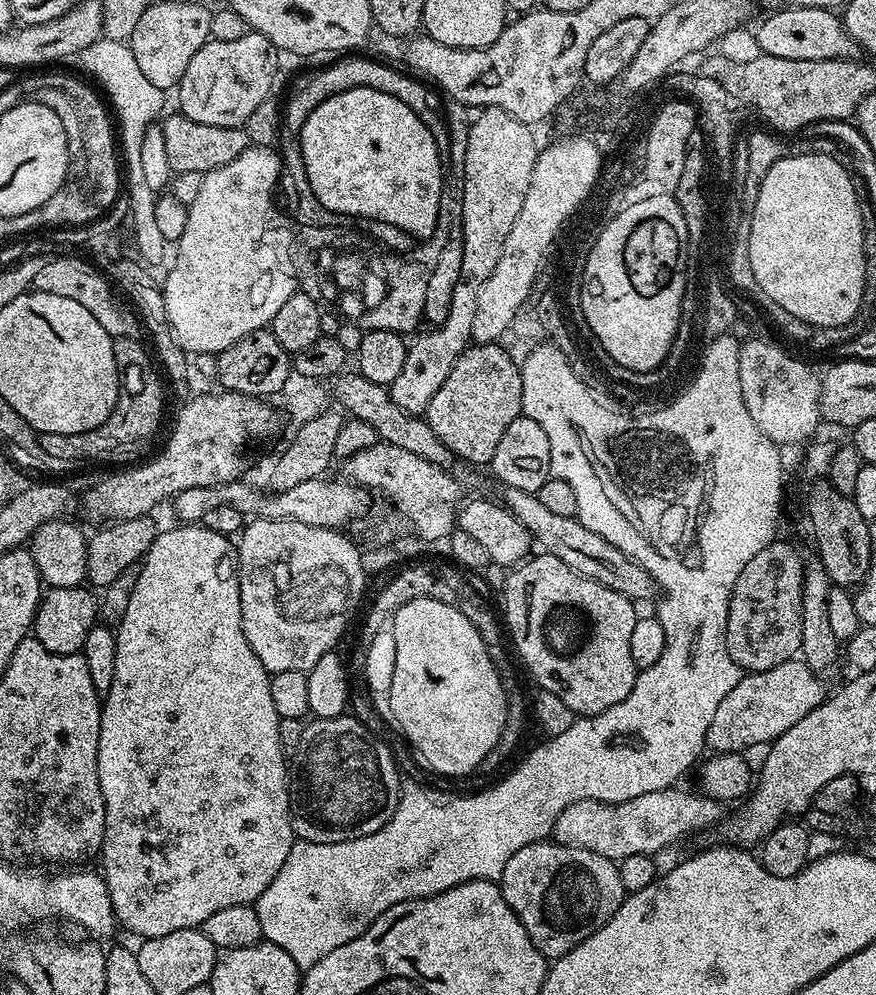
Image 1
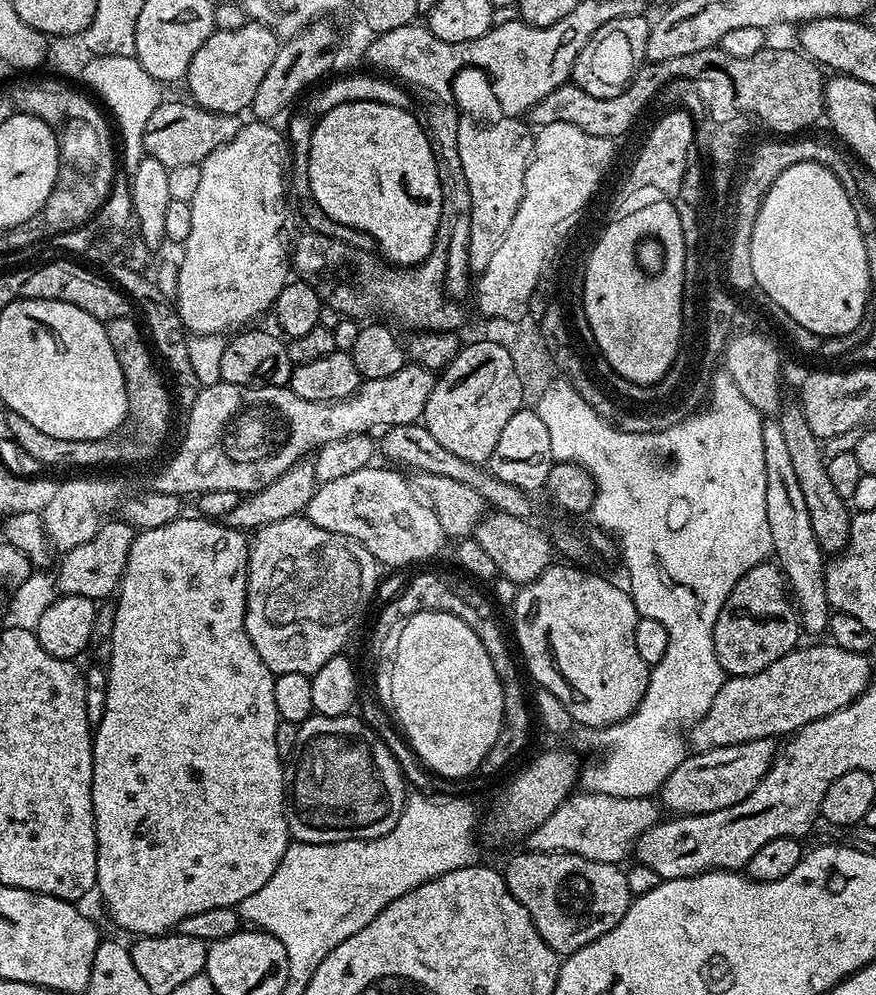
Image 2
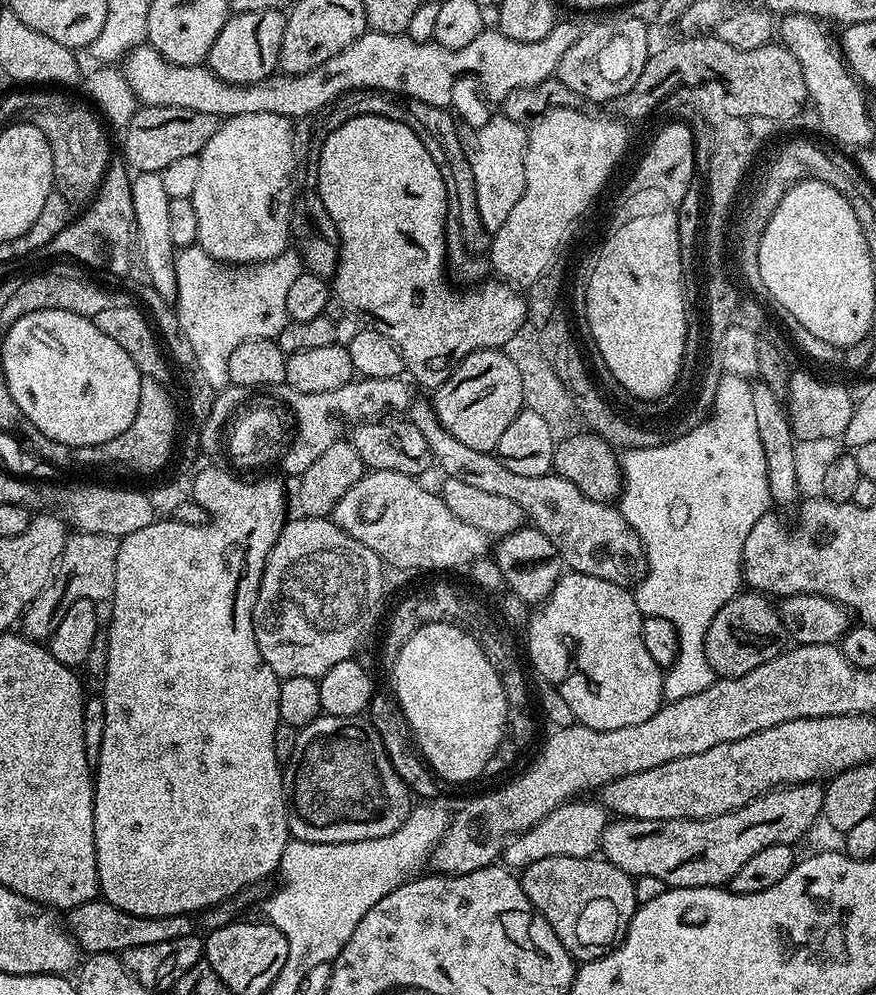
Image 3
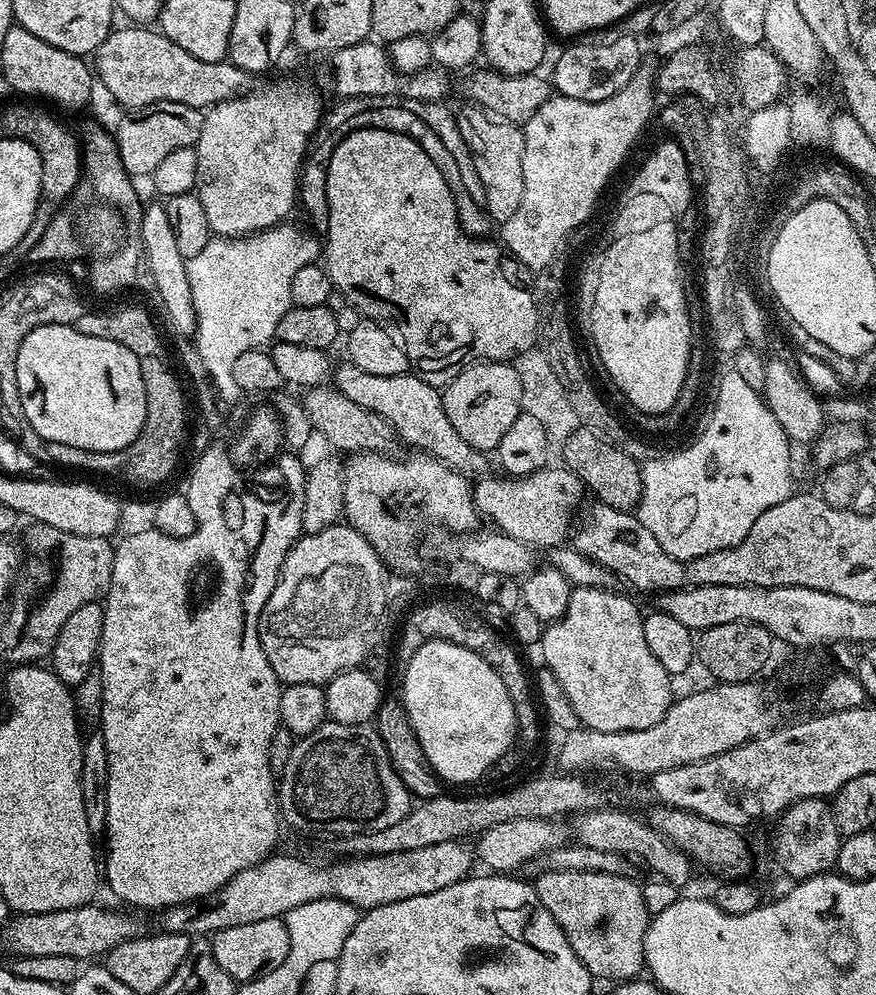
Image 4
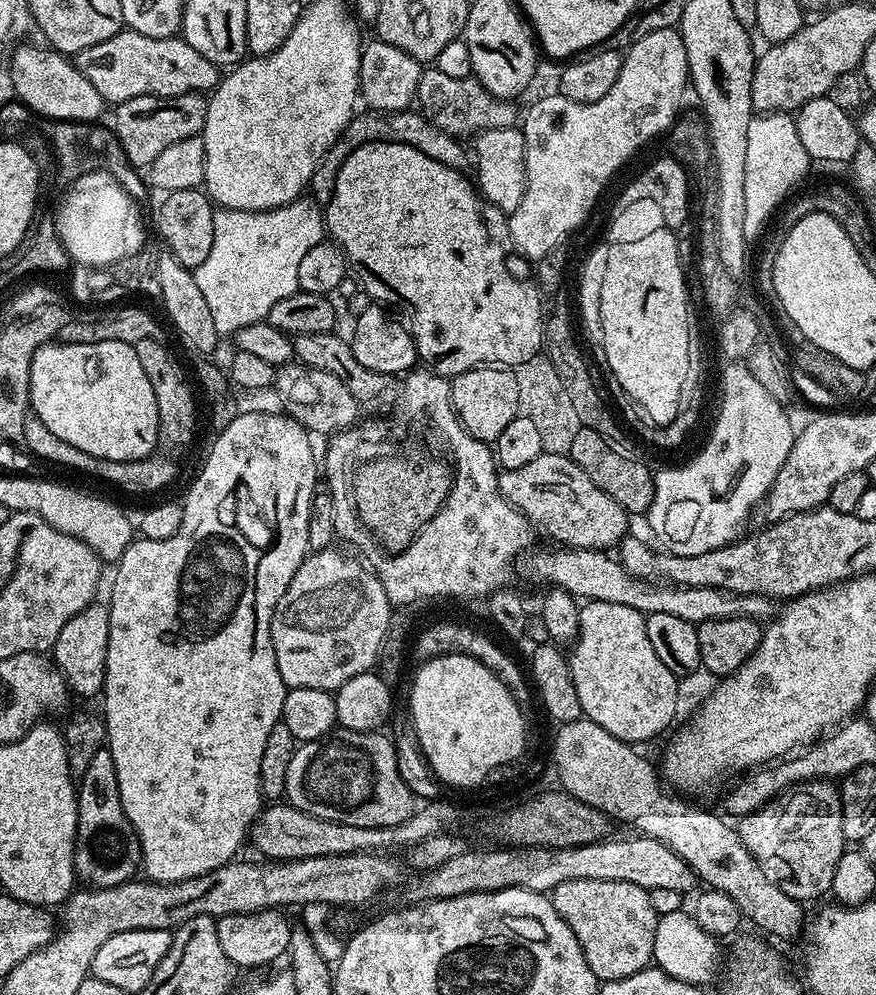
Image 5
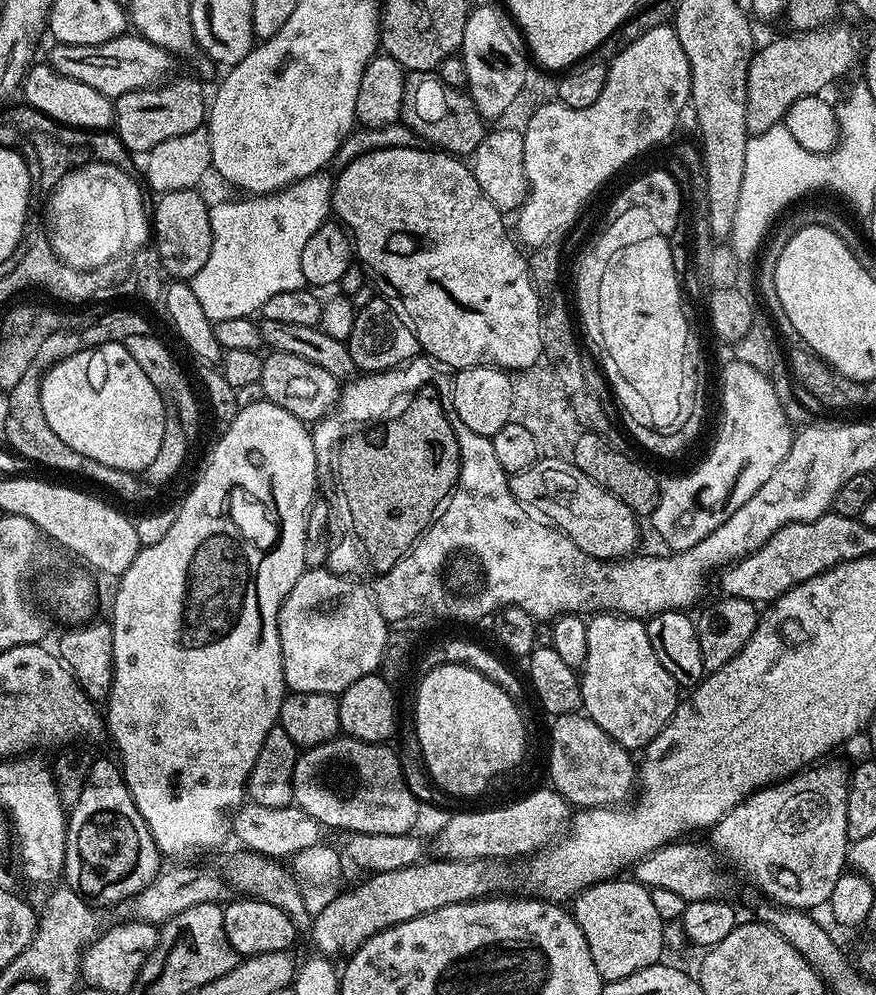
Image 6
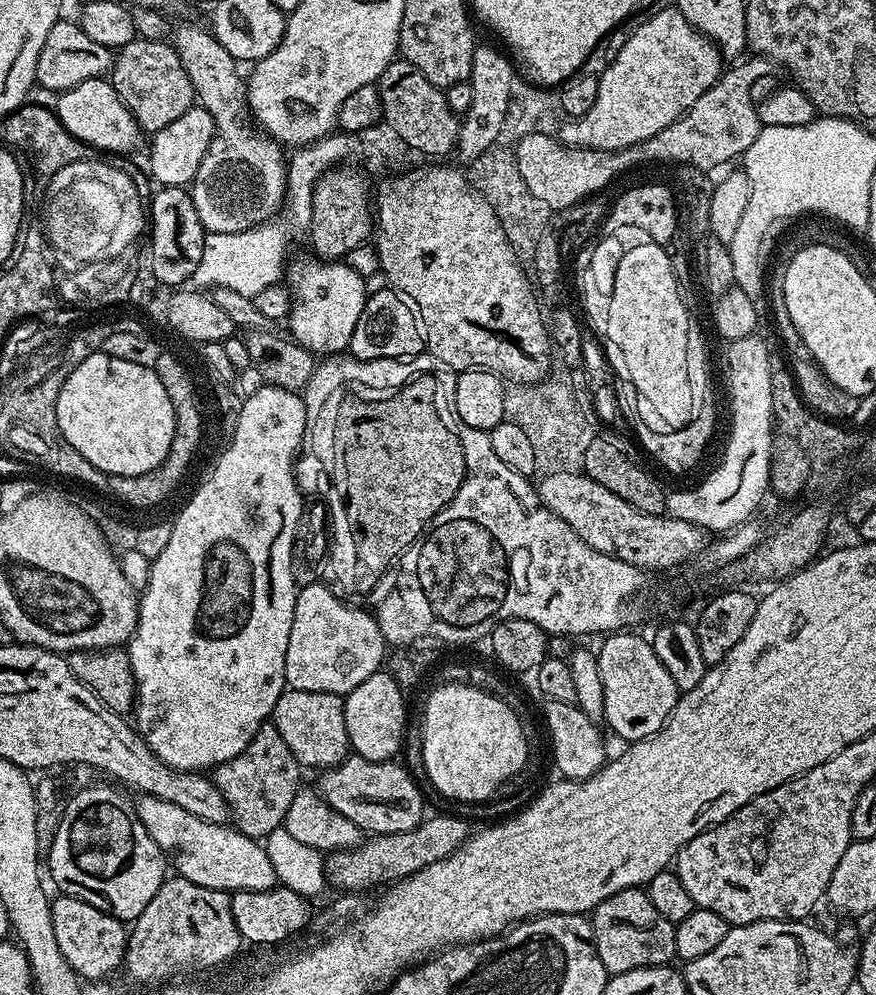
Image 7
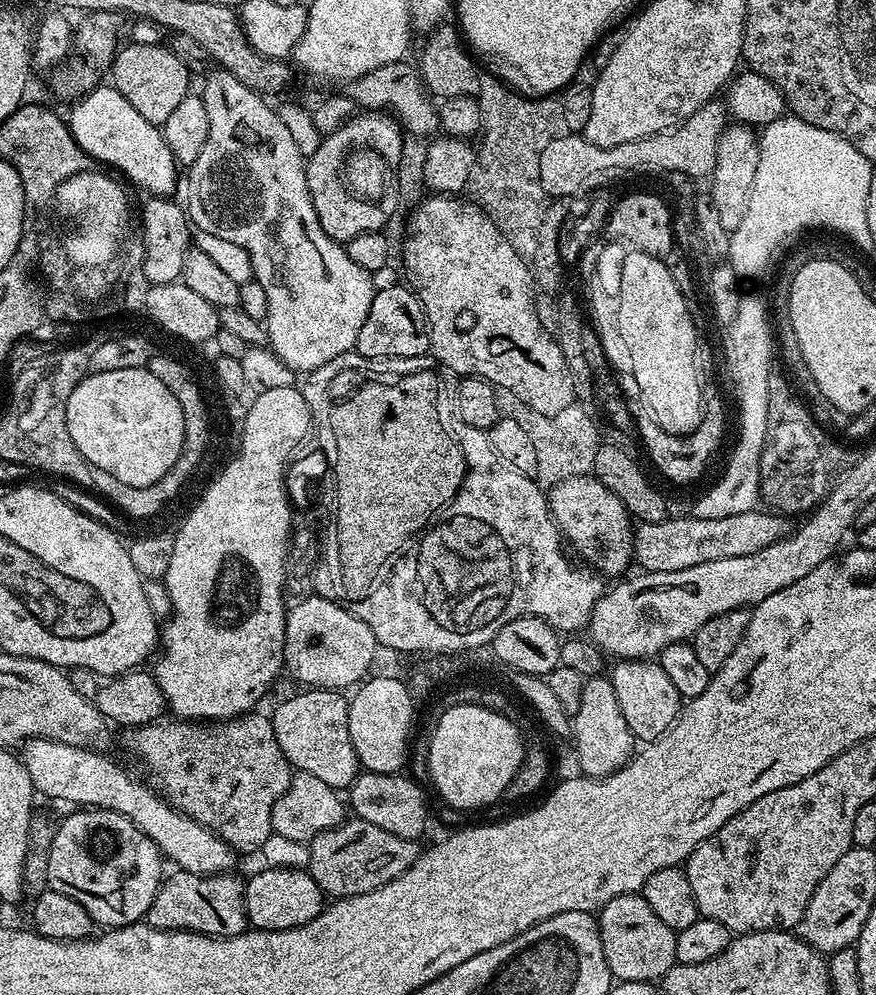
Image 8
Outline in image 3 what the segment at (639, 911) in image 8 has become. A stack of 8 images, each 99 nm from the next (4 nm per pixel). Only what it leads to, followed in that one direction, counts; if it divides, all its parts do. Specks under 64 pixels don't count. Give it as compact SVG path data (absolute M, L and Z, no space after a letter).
M596 854L586 857L544 858L523 869L518 879L526 898L530 898L530 902L539 910L542 918L546 918L554 934L558 934L562 946L566 946L571 956L580 962L597 960L612 951L628 932L632 915L638 907L634 894L635 879Z

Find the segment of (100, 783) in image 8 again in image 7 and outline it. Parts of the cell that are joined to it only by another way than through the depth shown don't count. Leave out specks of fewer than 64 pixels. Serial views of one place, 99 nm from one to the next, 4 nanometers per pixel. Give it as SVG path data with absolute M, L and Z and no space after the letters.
M151 794L139 797L136 804L136 814L140 817L142 826L150 834L150 838L170 861L175 875L186 878L198 886L206 886L210 890L219 892L245 892L246 890L270 890L277 887L274 866L270 866L270 858L266 854L263 843L259 839L242 834L234 826L202 822L202 818L194 818L194 814L182 810L182 806L174 806L174 802L166 802L162 798Z

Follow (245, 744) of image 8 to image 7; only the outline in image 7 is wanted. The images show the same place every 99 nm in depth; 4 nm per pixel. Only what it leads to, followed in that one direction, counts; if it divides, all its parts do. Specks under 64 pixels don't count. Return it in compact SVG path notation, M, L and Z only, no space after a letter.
M265 722L248 749L219 764L210 778L226 798L234 827L247 836L263 838L283 825L286 810L290 810L294 794L302 787L300 772L302 766L290 754L290 746L286 746L282 734L278 734L273 724Z

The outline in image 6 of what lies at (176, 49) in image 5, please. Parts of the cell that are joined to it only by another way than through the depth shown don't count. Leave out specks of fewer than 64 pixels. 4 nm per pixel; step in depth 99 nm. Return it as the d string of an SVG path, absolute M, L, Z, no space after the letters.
M125 34L101 44L56 42L51 46L53 48L50 66L58 75L86 82L86 86L94 86L94 90L109 98L155 83L157 81L155 79L167 68L168 60L170 61L169 53L139 34Z

